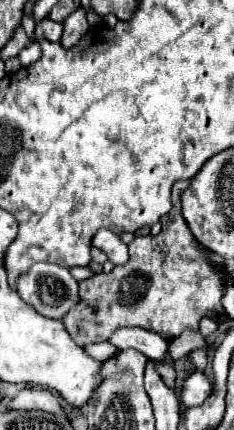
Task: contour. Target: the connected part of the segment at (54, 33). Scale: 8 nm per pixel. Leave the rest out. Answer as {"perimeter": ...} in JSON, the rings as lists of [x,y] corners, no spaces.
{"perimeter":[[[45,17],[43,21],[39,21],[39,23],[37,23],[37,27],[35,27],[35,33],[37,33],[37,39],[61,41],[61,35],[63,35],[63,25],[61,25],[61,23],[55,23],[55,21],[51,21],[49,17]]]}

